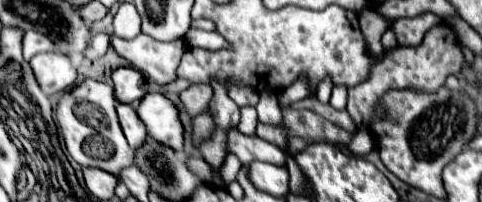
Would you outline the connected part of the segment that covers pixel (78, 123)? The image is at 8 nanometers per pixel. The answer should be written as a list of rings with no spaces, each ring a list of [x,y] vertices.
[[[85,79],[83,83],[75,85],[73,89],[65,91],[61,95],[57,109],[55,109],[55,117],[57,117],[57,127],[63,135],[69,155],[81,167],[97,167],[97,169],[103,169],[103,171],[119,177],[119,173],[125,167],[133,165],[135,153],[129,147],[129,143],[119,127],[115,105],[117,105],[117,101],[115,101],[111,85],[93,81],[93,79]]]

